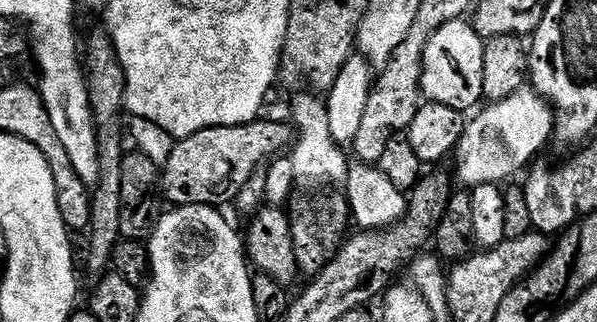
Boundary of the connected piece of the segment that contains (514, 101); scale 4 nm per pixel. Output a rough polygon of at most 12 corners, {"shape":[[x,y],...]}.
{"shape":[[524,86],[466,123],[468,186],[500,185],[550,143],[555,113]]}

